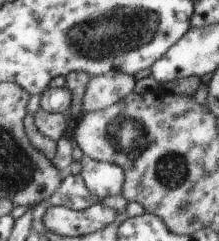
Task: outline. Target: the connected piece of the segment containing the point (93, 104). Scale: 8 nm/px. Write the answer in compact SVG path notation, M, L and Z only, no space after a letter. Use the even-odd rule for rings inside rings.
M122 71L95 76L87 84L82 101L83 109L96 112L108 108L133 92L135 83L133 75Z

